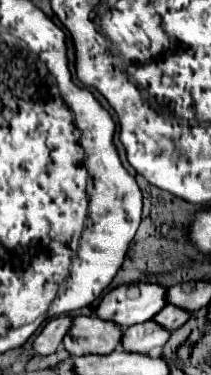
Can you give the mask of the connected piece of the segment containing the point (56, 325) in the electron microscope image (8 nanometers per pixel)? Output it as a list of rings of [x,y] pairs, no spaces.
[[[62,315],[62,317],[54,317],[48,321],[48,325],[42,329],[42,333],[34,339],[32,349],[38,355],[50,355],[60,347],[60,341],[64,339],[64,333],[68,331],[72,317],[70,315]]]

